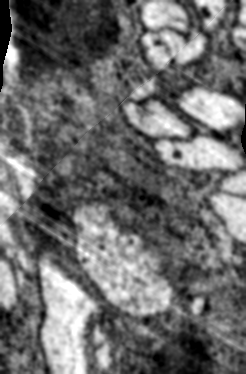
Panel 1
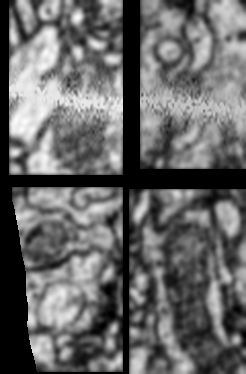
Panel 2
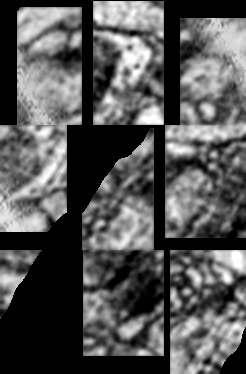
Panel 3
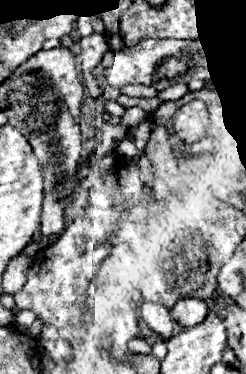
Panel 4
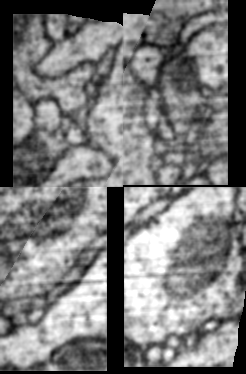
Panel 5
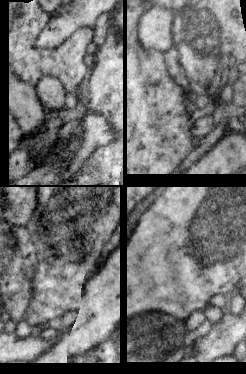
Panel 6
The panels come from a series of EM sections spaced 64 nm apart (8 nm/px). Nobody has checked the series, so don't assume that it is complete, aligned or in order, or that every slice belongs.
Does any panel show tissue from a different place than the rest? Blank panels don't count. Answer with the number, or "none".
1

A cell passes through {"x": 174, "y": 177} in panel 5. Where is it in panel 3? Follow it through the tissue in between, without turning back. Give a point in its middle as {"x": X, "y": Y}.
{"x": 53, "y": 43}

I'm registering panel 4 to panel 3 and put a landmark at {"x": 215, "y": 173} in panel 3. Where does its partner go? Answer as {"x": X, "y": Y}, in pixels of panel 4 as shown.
{"x": 6, "y": 125}

